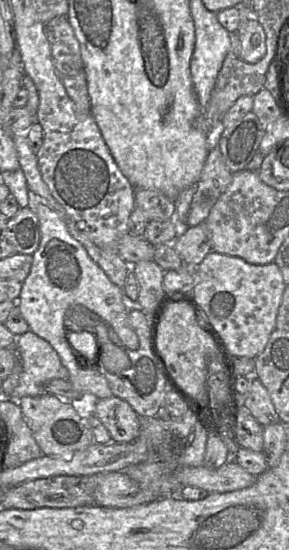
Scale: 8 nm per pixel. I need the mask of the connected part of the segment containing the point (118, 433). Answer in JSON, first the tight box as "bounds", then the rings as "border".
{"bounds":[95,396,140,443],"border":[[[111,396],[98,399],[95,416],[110,433],[112,442],[129,443],[140,435],[140,417],[124,400]]]}

